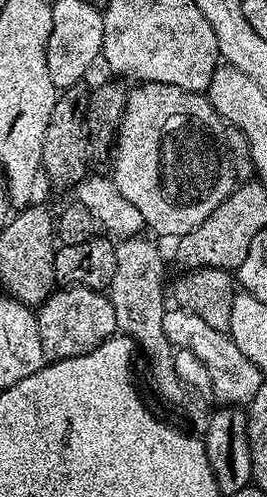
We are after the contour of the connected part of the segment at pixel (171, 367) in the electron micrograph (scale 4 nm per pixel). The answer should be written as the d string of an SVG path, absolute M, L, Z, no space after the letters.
M143 235L128 237L116 244L117 271L109 286L109 296L113 311L117 315L117 329L120 334L131 338L132 342L147 356L147 369L151 372L151 385L171 405L183 405L187 401L187 389L179 378L175 366L176 350L165 339L163 326L163 257L159 249Z

